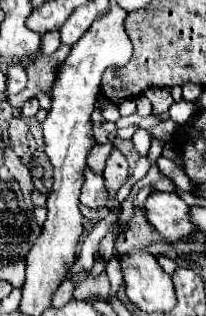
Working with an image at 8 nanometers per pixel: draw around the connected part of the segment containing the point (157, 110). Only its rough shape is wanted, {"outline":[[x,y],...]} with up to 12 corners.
{"outline":[[146,89],[154,115],[166,113],[174,103],[170,89]]}

